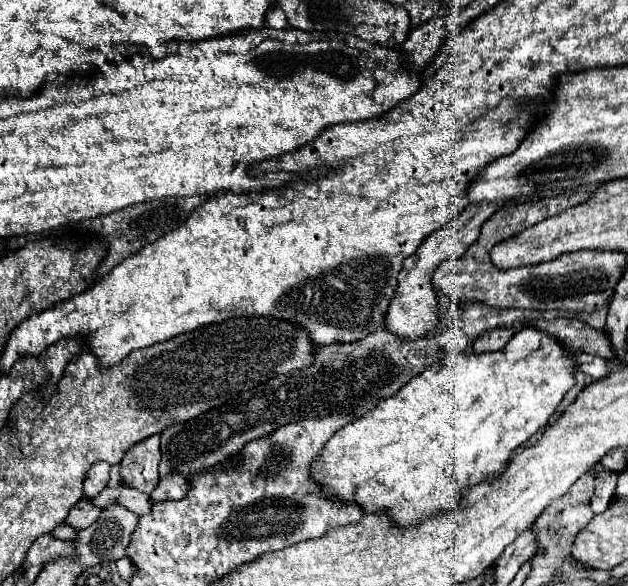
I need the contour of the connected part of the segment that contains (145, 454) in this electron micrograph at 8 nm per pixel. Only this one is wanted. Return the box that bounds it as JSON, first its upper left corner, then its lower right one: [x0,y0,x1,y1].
[120,437,160,493]

